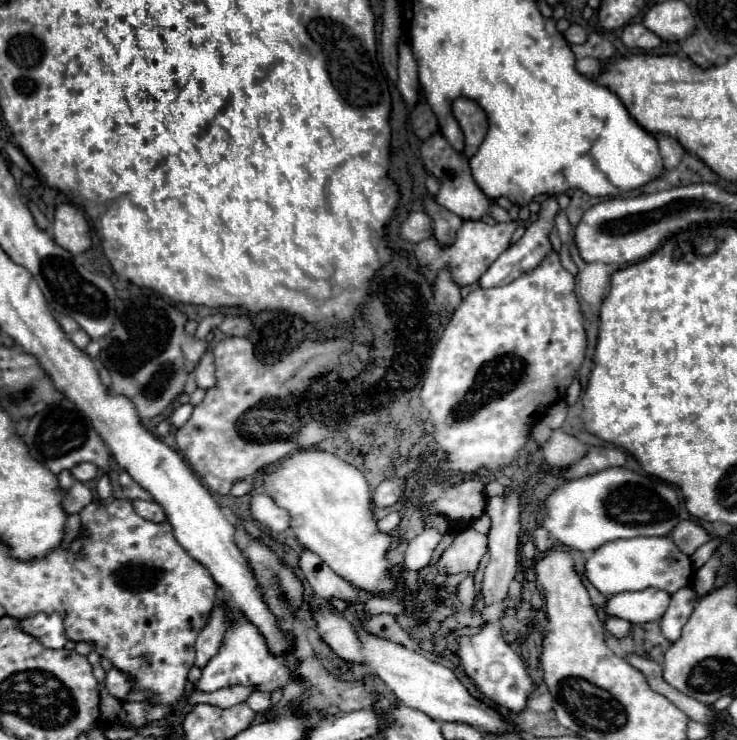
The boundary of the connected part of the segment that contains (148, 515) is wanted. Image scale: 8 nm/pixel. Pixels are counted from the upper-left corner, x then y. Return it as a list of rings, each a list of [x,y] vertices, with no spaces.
[[[133,501],[133,507],[147,521],[153,521],[153,523],[163,523],[165,521],[163,507],[155,501]]]

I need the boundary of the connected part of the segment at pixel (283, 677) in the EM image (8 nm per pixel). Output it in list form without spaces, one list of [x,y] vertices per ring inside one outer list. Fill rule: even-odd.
[[[233,613],[231,619],[233,619],[233,625],[227,629],[225,641],[223,641],[219,653],[203,667],[203,675],[201,675],[201,681],[197,687],[205,693],[221,689],[221,683],[253,687],[255,691],[265,691],[265,693],[283,689],[287,685],[287,681],[291,679],[289,669],[283,665],[283,661],[279,657],[273,657],[267,651],[265,639],[257,631],[255,625],[251,625],[241,613]]]

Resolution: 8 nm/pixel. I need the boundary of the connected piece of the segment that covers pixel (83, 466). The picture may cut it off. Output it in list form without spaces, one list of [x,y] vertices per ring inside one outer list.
[[[79,463],[79,465],[75,465],[73,469],[71,469],[71,473],[73,473],[73,477],[75,479],[79,479],[79,481],[91,481],[91,479],[95,479],[97,475],[99,475],[99,469],[97,469],[97,465],[93,465],[93,463]]]

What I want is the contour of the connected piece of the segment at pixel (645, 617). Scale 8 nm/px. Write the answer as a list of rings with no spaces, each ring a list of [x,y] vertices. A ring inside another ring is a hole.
[[[649,587],[635,593],[617,593],[607,599],[607,617],[623,617],[629,623],[649,623],[659,619],[669,605],[669,593]]]

